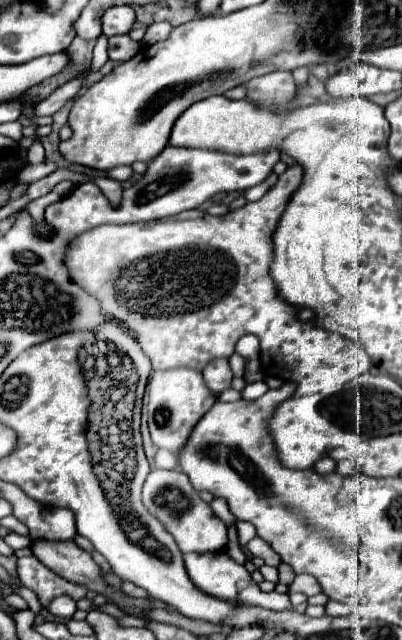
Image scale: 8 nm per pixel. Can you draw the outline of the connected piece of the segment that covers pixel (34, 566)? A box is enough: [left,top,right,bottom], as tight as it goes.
[17,557,89,605]

